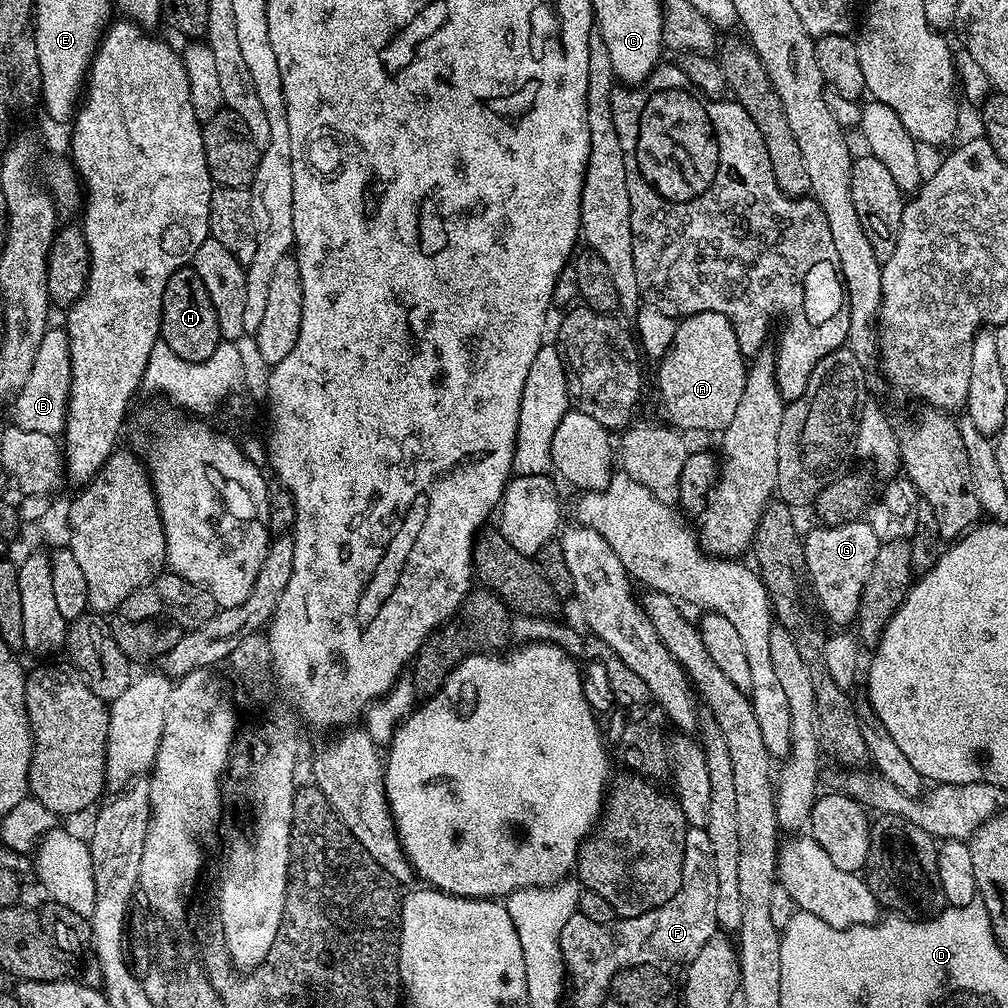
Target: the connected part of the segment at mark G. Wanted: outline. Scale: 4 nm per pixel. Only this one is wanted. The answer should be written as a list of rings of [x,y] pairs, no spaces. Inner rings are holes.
[[[857,518],[842,526],[815,526],[803,537],[804,568],[806,576],[812,579],[816,600],[820,608],[836,623],[836,626],[852,626],[857,623],[862,602],[864,583],[874,570],[874,558],[878,558],[881,541],[874,534],[867,519]]]

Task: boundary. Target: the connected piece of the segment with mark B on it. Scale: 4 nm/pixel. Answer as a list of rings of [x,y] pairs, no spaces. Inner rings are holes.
[[[49,327],[42,338],[42,346],[38,346],[38,358],[34,358],[34,370],[30,370],[30,378],[26,378],[24,388],[11,397],[11,423],[22,430],[38,430],[38,434],[50,434],[59,437],[68,421],[68,396],[72,381],[70,366],[69,338],[63,327]]]

